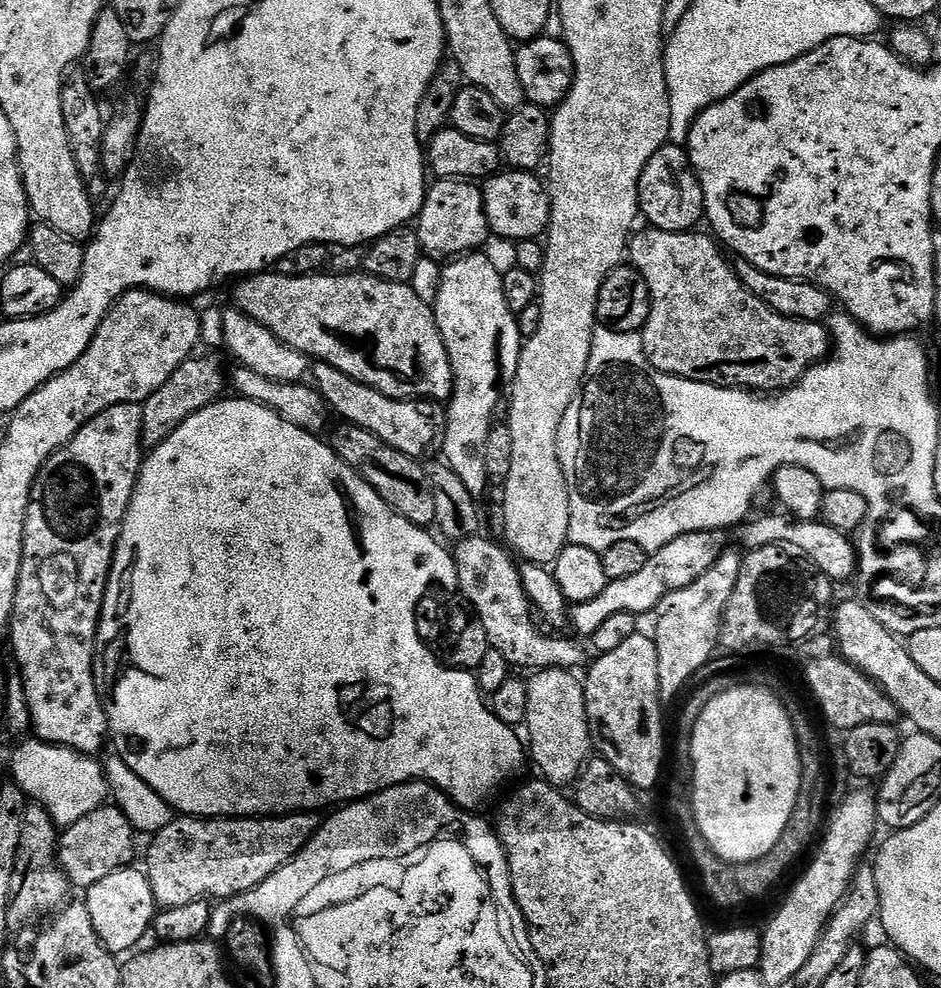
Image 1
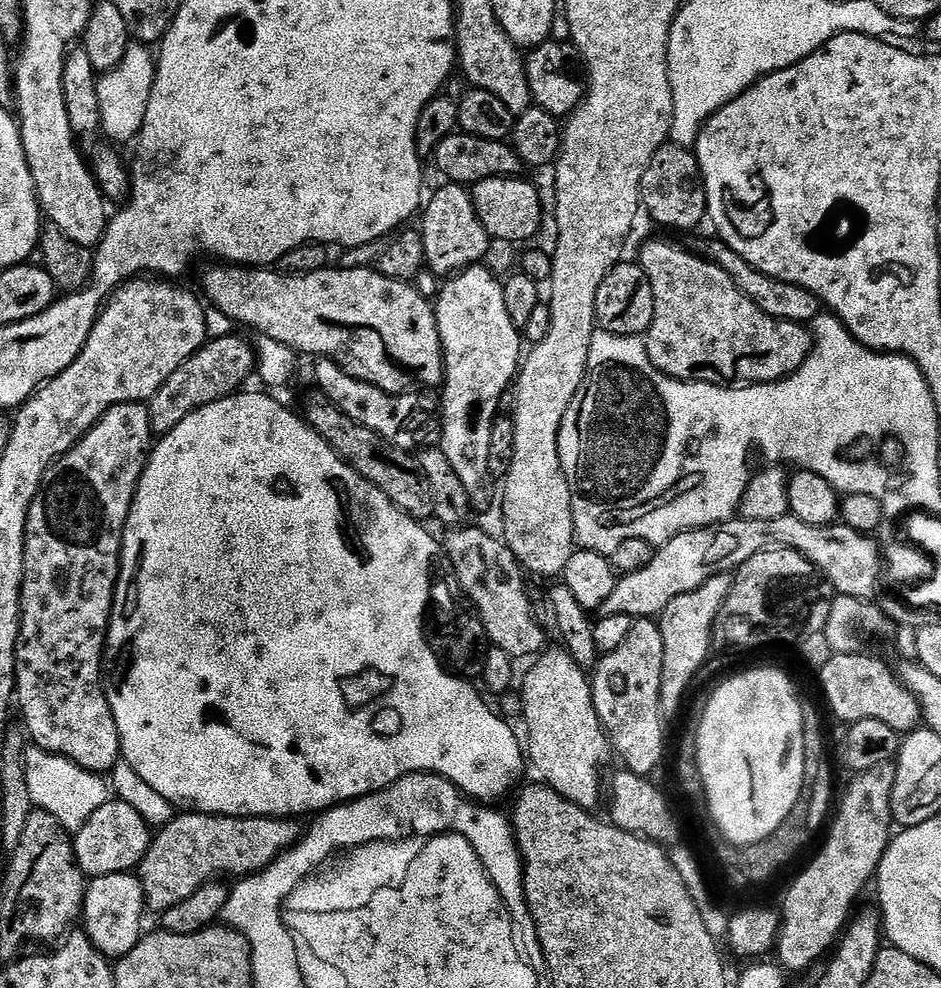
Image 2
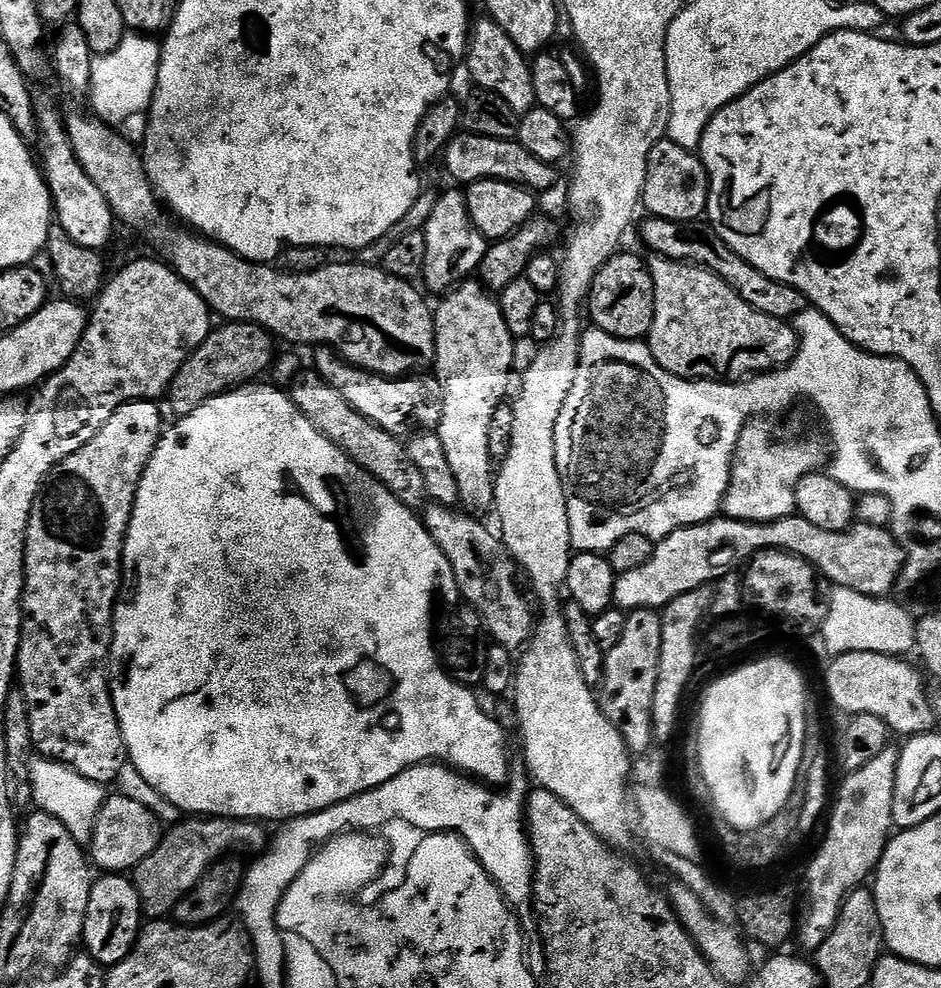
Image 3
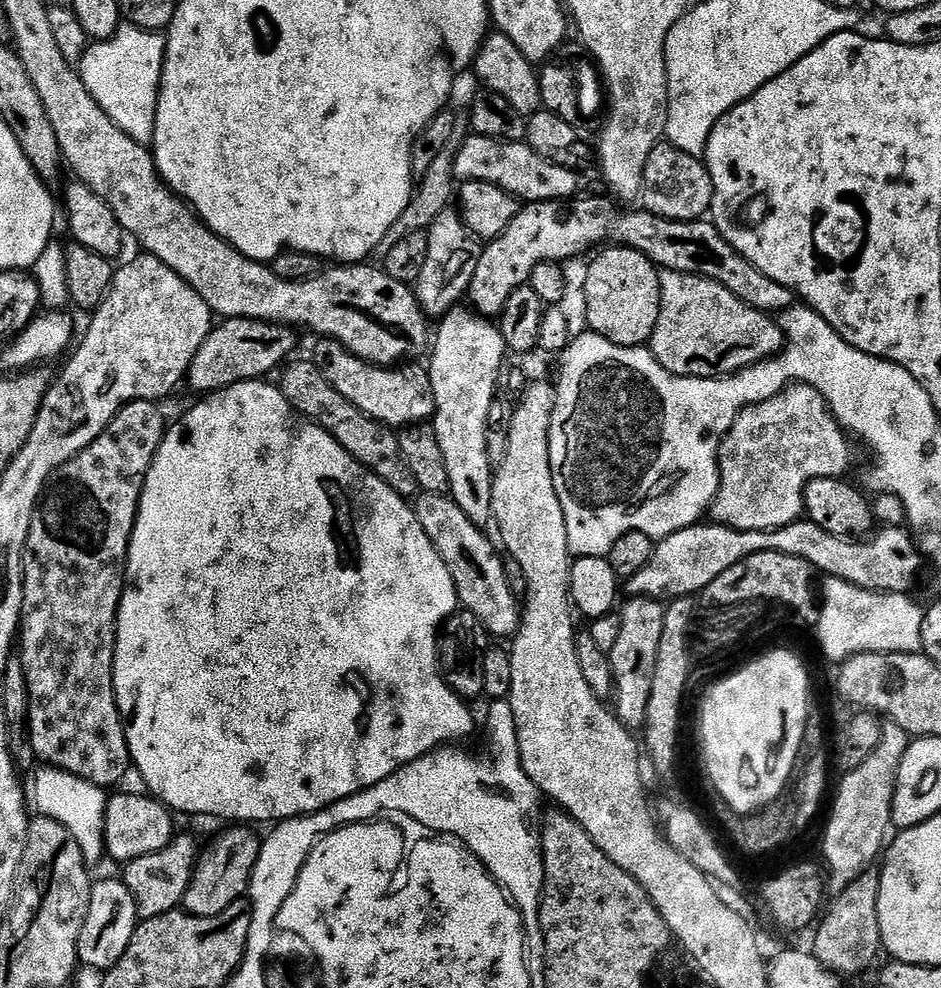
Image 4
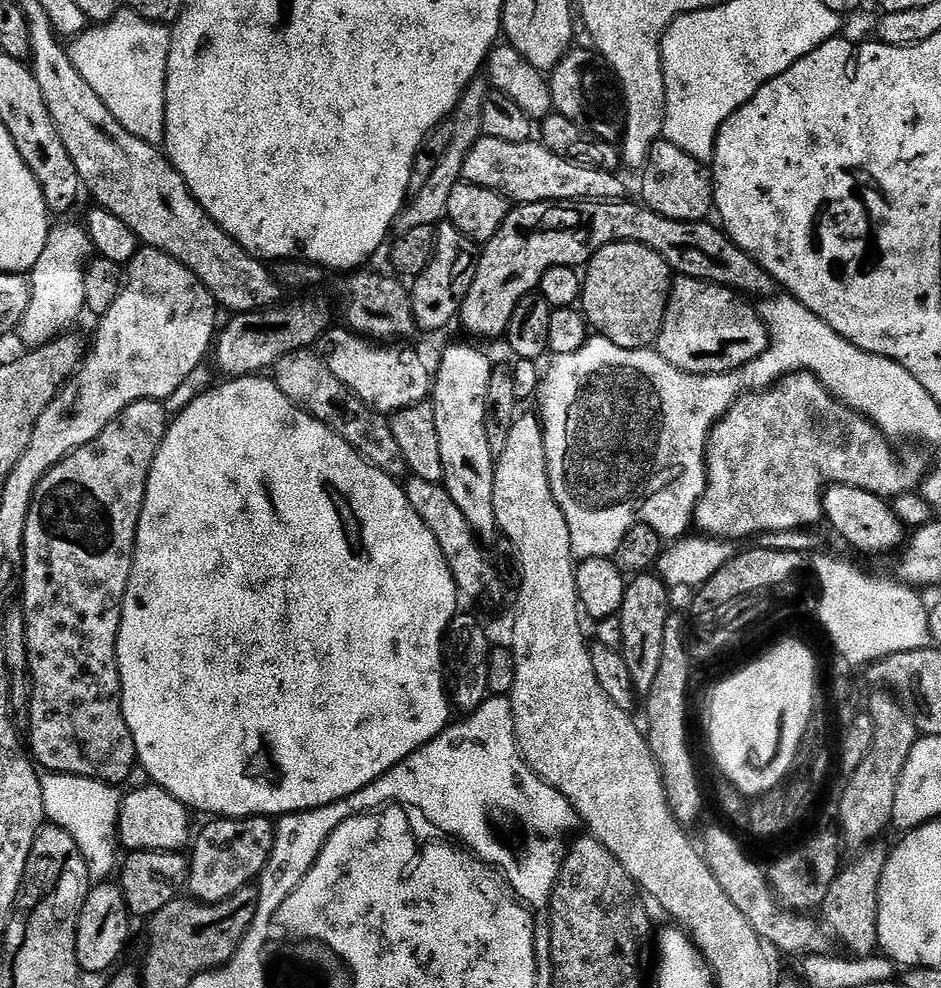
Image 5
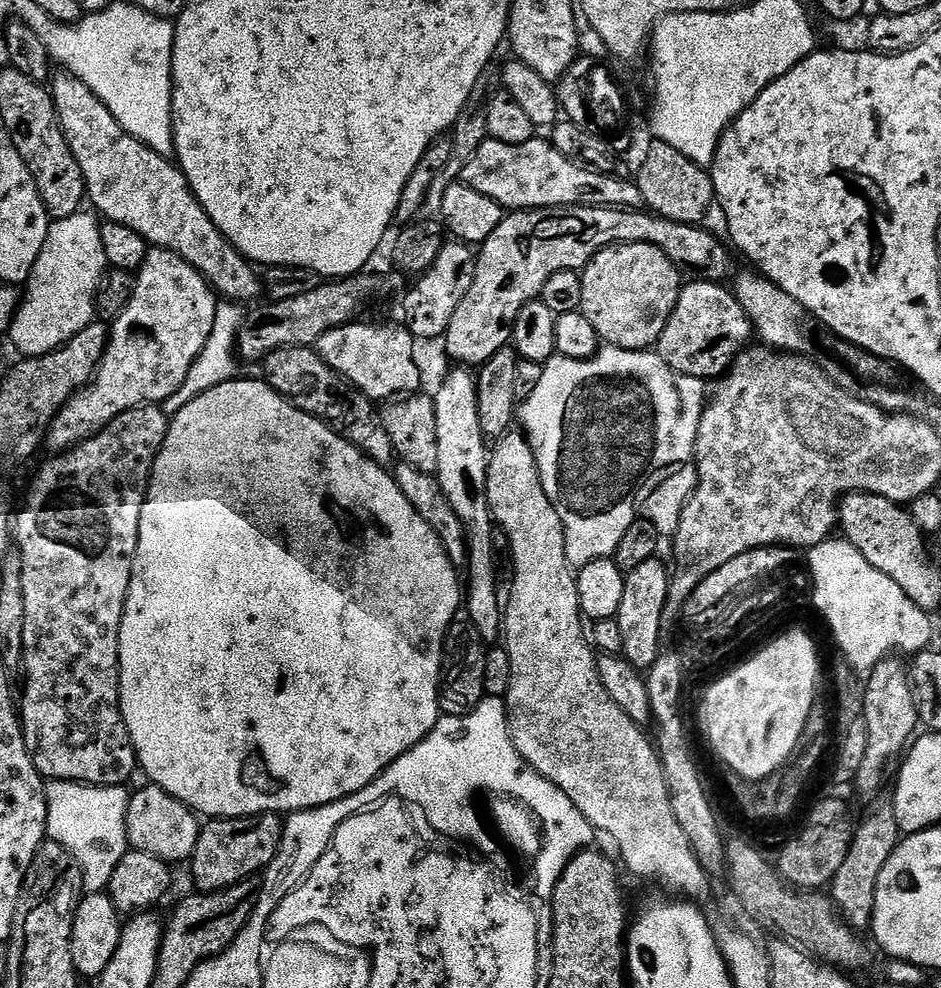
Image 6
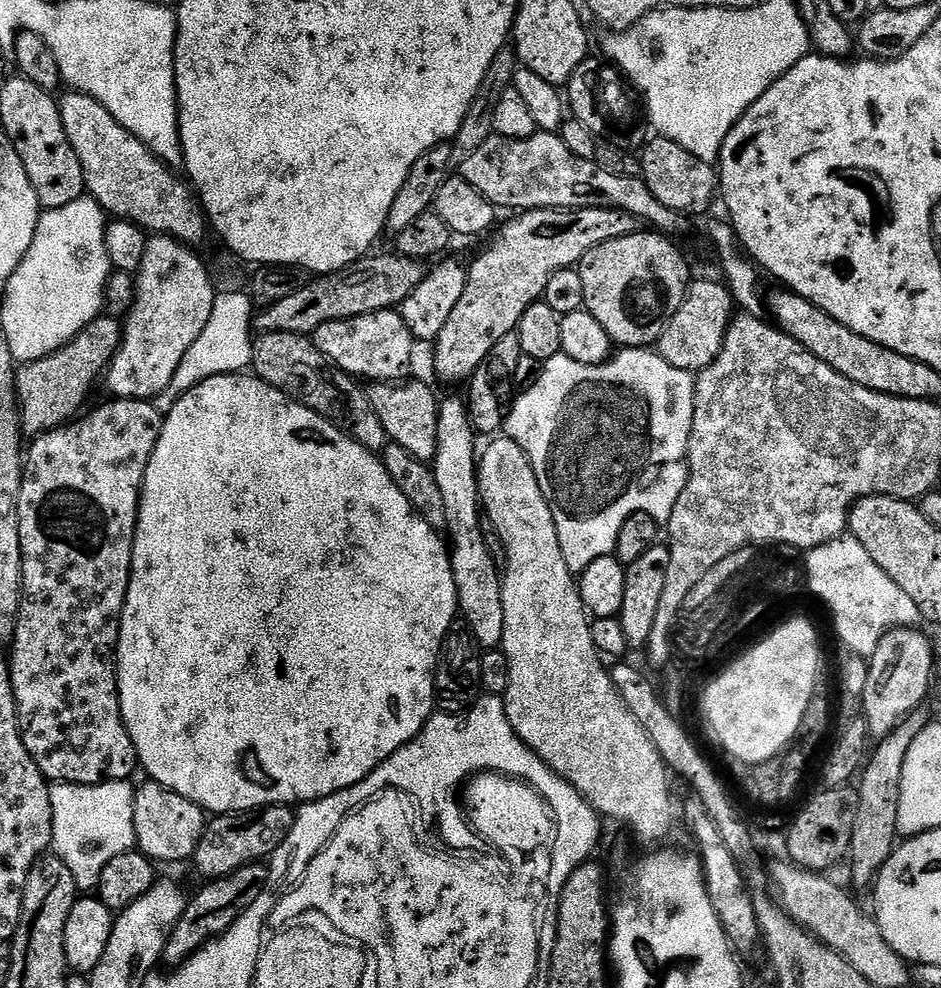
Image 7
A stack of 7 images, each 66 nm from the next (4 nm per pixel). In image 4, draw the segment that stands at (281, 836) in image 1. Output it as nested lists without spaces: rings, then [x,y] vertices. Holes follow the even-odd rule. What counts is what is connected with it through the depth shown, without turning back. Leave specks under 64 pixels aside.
[[[176,834],[162,850],[134,858],[123,865],[122,879],[130,890],[140,920],[158,918],[158,914],[174,912],[181,907],[186,886],[190,886],[192,871],[196,869],[197,855],[198,843],[195,838]]]

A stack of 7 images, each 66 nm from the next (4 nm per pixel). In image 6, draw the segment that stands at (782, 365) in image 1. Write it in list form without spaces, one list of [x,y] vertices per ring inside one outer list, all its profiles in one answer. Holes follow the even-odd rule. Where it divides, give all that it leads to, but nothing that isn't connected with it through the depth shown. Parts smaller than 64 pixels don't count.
[[[699,278],[693,281],[681,287],[674,314],[670,314],[670,322],[660,339],[658,354],[674,371],[707,381],[708,376],[720,378],[731,369],[736,357],[749,347],[751,340],[748,339],[754,325],[735,295],[724,289],[723,283]]]

